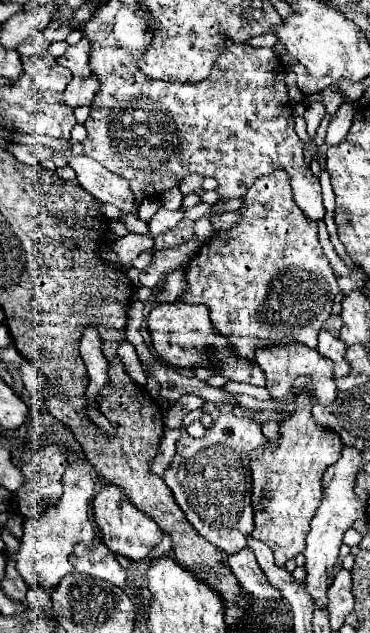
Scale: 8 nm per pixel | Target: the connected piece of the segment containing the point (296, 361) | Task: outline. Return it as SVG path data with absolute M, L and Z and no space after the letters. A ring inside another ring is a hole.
M280 345L280 347L268 347L268 349L260 349L256 353L256 363L258 367L264 371L266 375L266 389L274 399L288 399L290 395L294 395L294 381L300 375L310 375L312 377L312 391L310 397L316 399L320 405L330 405L330 401L334 401L336 397L336 385L334 385L334 365L328 359L322 359L320 353L316 349L308 349L306 345Z

